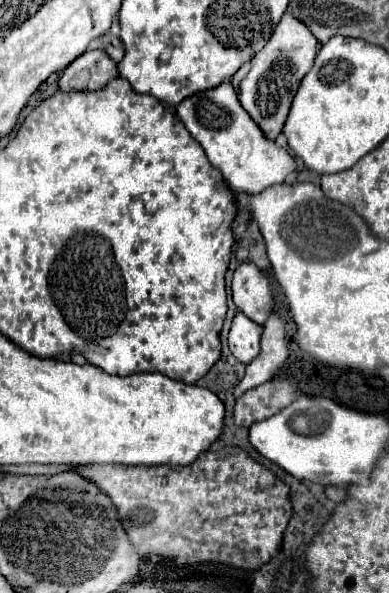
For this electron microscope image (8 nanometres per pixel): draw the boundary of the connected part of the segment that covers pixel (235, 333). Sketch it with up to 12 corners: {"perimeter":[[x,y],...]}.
{"perimeter":[[237,313],[229,349],[241,363],[259,355],[263,327]]}

